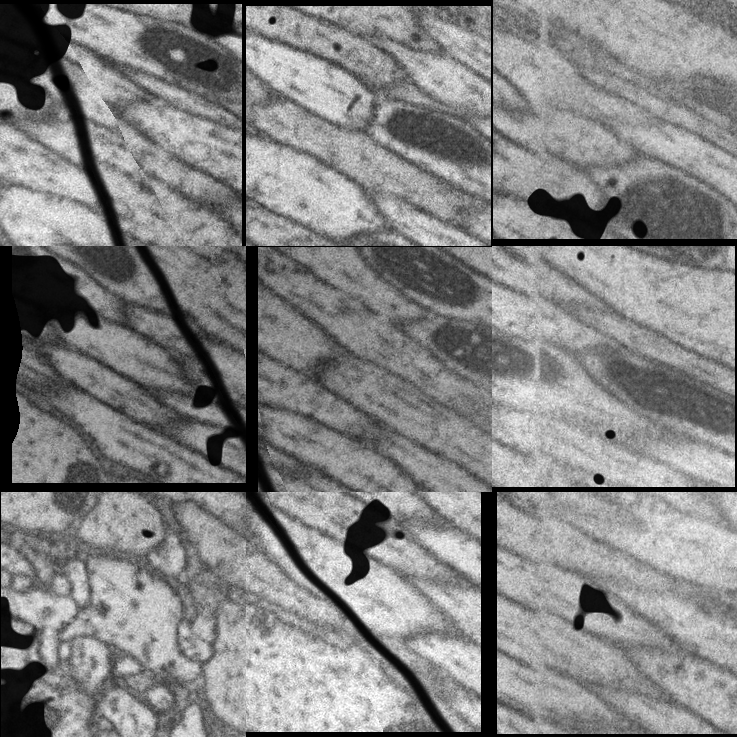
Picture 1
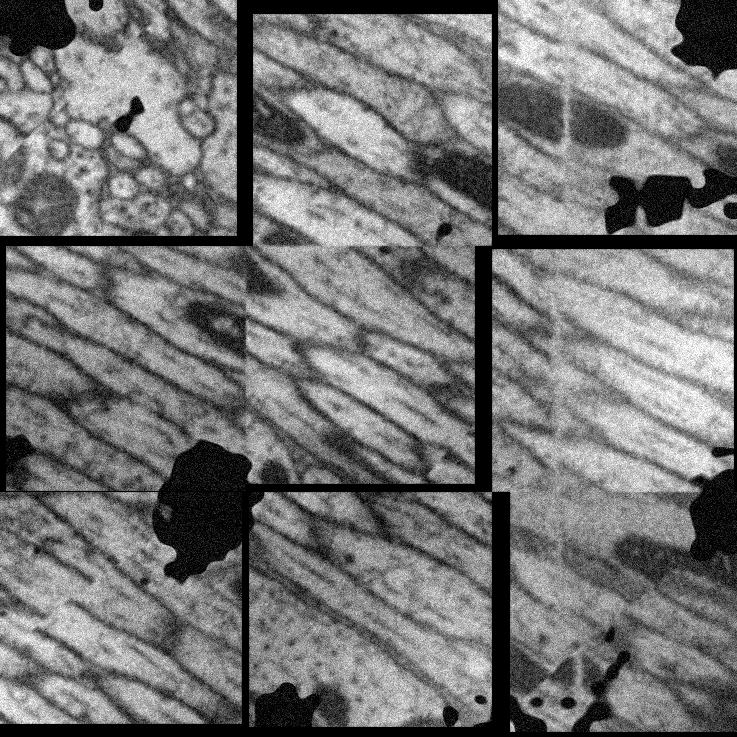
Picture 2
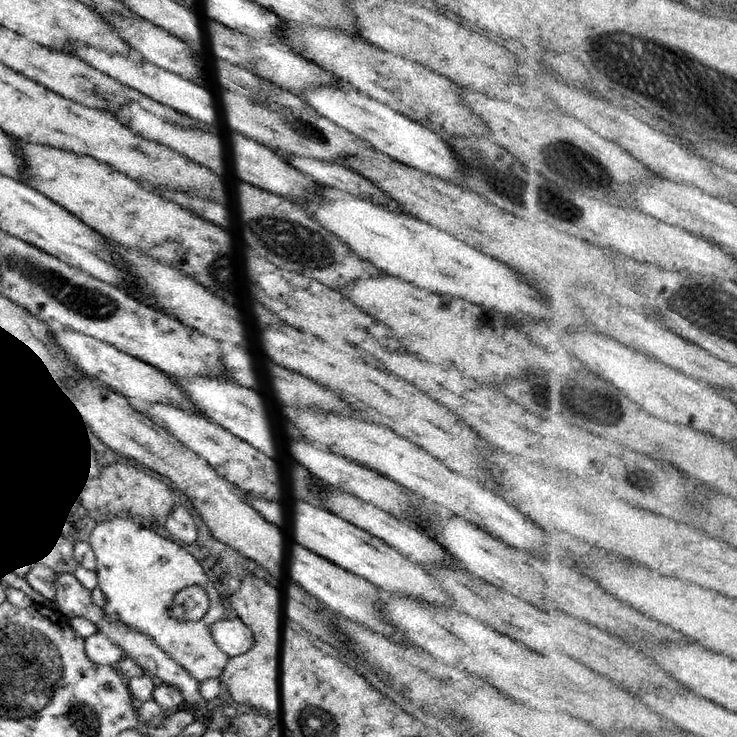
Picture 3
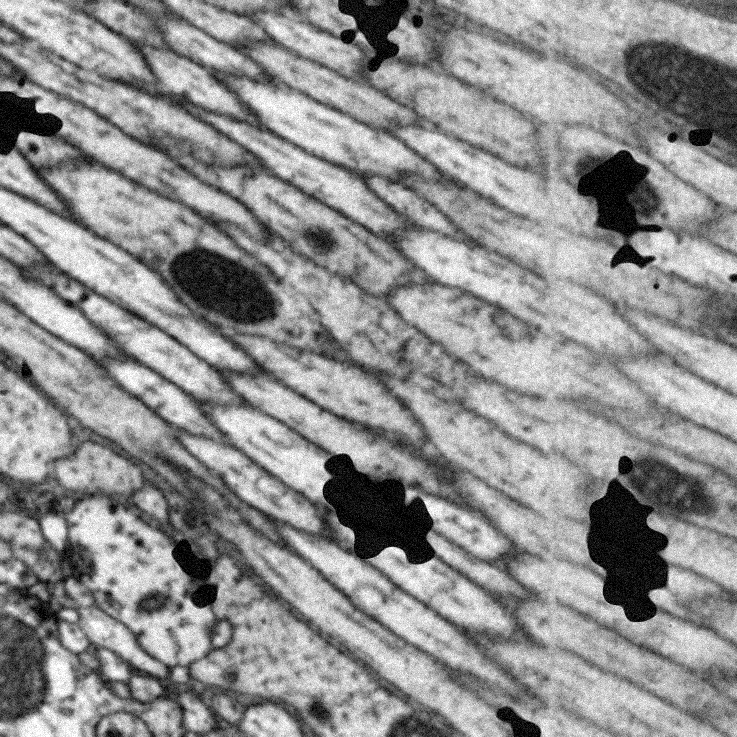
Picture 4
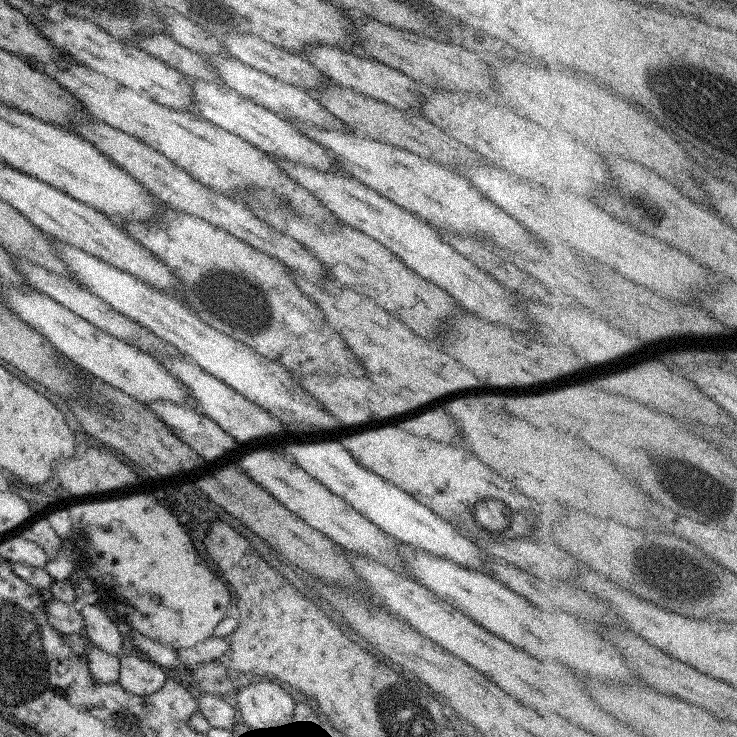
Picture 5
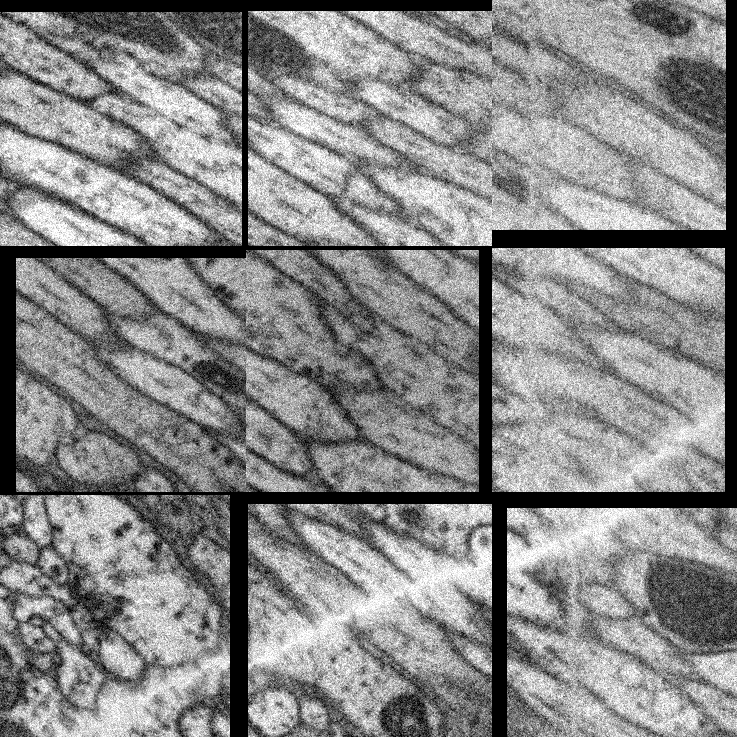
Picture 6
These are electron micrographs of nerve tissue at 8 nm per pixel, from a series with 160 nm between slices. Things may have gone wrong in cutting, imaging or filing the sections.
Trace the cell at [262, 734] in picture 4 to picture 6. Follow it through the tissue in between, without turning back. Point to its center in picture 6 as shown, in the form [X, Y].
[275, 713]

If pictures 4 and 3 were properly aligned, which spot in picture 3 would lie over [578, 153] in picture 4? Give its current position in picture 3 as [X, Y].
[559, 146]

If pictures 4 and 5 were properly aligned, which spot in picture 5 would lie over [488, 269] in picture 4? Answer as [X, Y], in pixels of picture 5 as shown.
[492, 284]

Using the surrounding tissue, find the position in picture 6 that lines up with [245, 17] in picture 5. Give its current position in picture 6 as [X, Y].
[230, 25]

